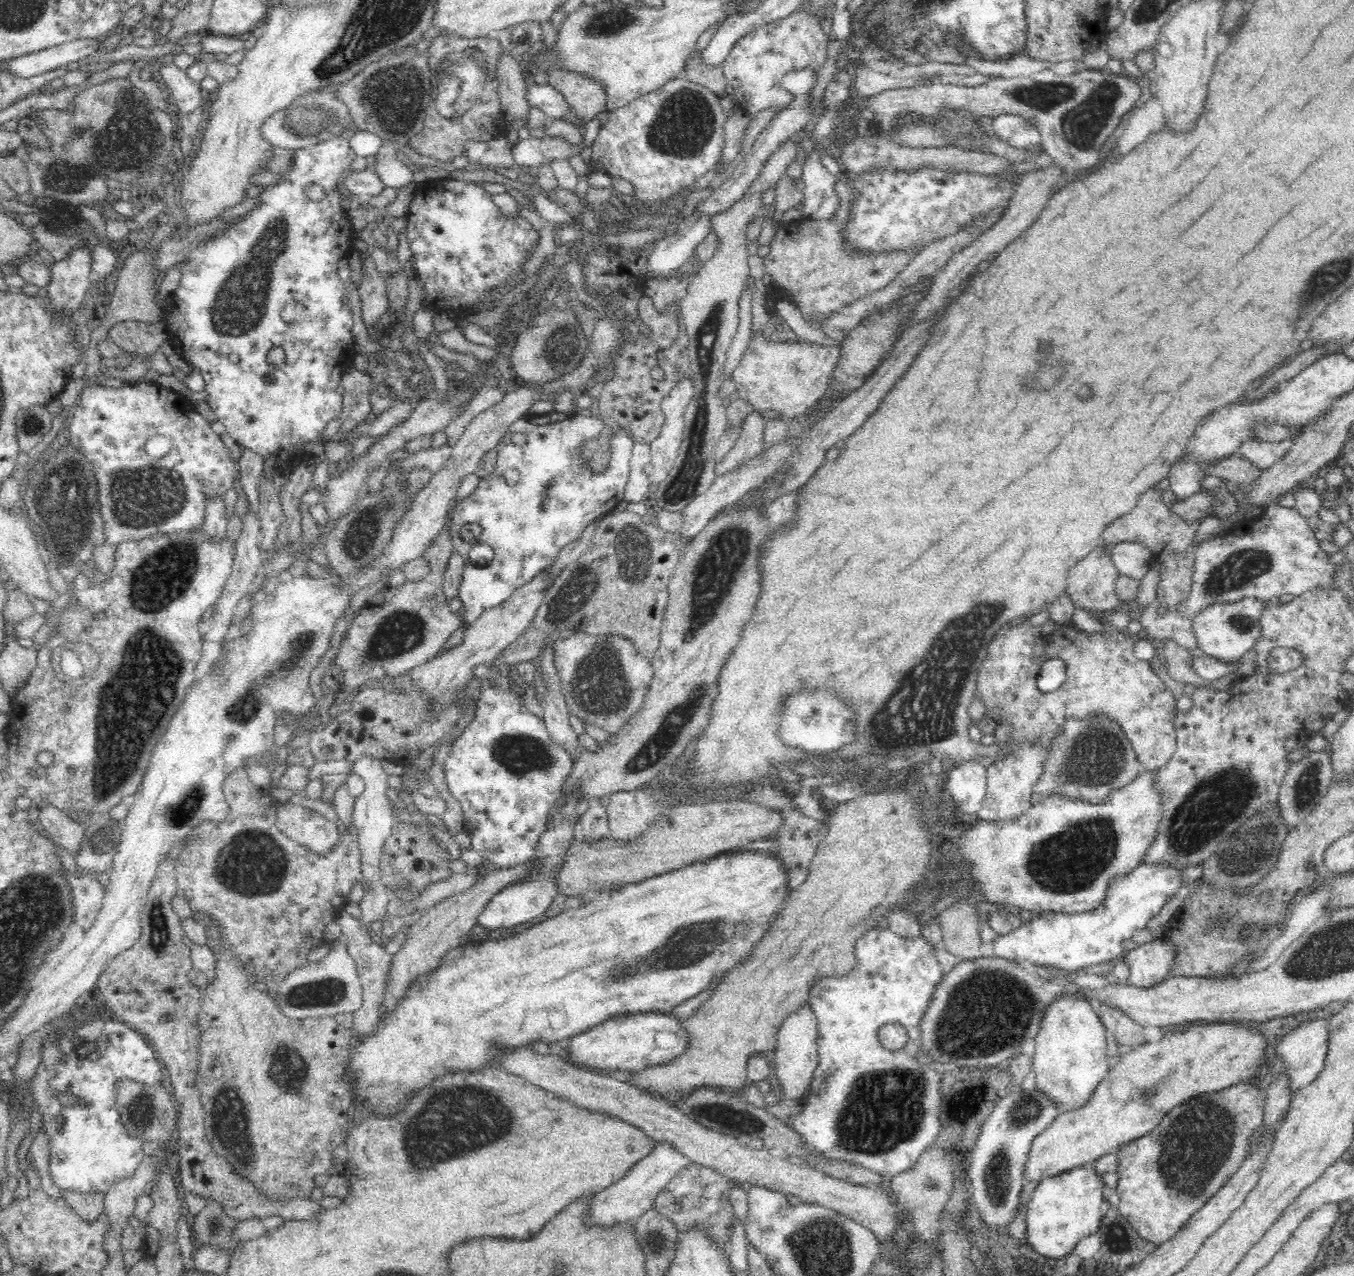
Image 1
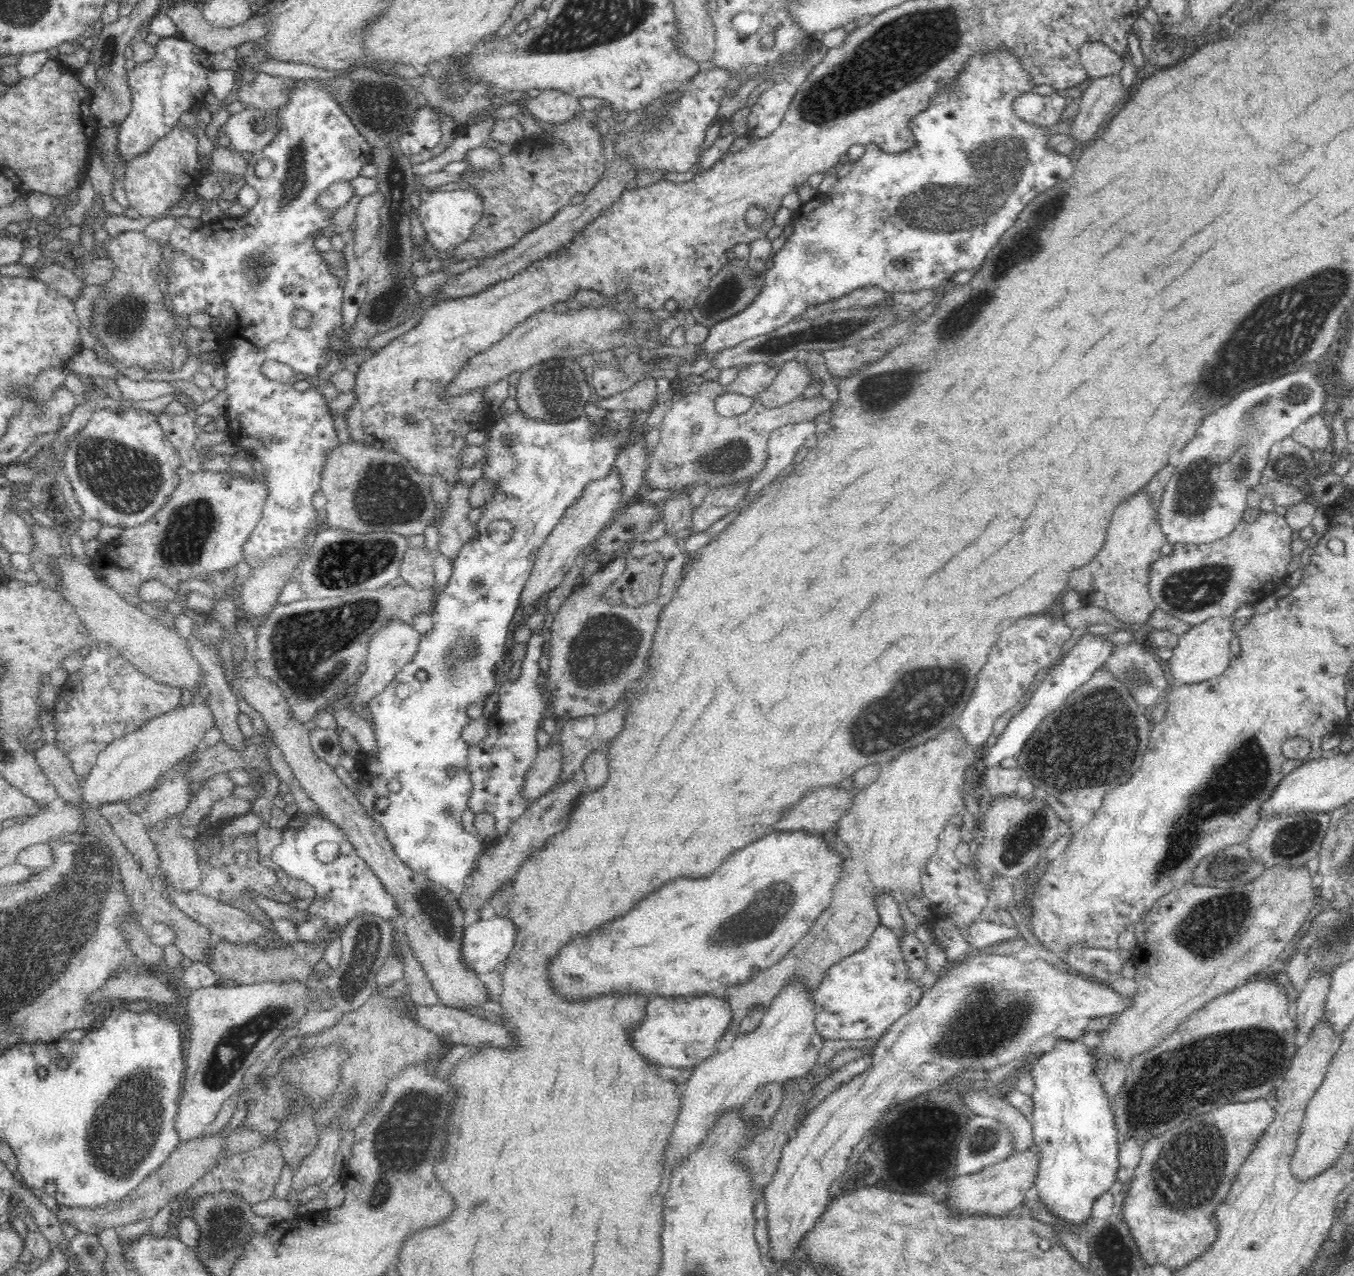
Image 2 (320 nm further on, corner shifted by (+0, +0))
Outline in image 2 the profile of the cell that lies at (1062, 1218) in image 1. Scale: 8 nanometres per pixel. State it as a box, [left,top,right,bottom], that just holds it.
[1028,1030,1119,1226]

